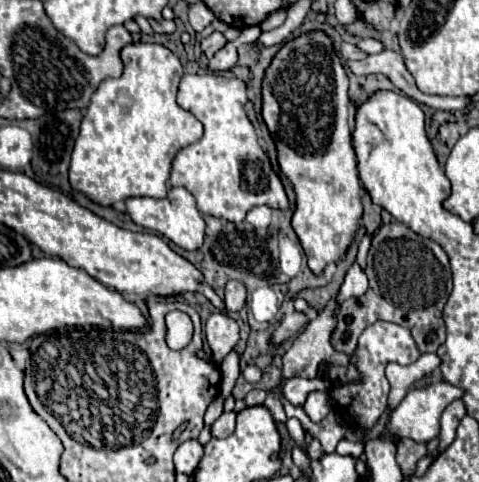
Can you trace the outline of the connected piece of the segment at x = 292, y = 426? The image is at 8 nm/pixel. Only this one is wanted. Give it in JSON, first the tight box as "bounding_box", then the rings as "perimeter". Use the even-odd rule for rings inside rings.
{"bounding_box":[286,418,305,448],"perimeter":[[[289,418],[286,422],[286,427],[292,439],[294,439],[300,448],[305,444],[305,432],[299,420],[297,418]]]}

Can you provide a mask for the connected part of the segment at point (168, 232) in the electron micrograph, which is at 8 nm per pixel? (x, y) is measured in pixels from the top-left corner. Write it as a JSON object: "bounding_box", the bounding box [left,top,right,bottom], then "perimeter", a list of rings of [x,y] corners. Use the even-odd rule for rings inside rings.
{"bounding_box":[127,188,205,250],"perimeter":[[[171,188],[165,198],[127,198],[127,214],[131,220],[147,230],[163,234],[185,250],[197,250],[205,238],[205,222],[195,206],[195,198],[185,188]]]}

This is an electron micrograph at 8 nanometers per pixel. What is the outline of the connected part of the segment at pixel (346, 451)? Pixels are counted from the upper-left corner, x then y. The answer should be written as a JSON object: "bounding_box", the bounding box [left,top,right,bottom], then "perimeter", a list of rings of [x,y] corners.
{"bounding_box":[340,438,364,458],"perimeter":[[[343,438],[340,441],[340,454],[342,456],[350,455],[359,458],[364,452],[364,444],[361,442],[351,442]]]}

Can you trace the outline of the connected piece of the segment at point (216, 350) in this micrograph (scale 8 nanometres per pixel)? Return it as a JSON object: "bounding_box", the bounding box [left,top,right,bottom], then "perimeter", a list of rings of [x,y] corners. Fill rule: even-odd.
{"bounding_box":[205,312,239,364],"perimeter":[[[213,312],[205,322],[205,336],[211,348],[211,362],[221,364],[239,342],[239,326],[231,316]]]}

